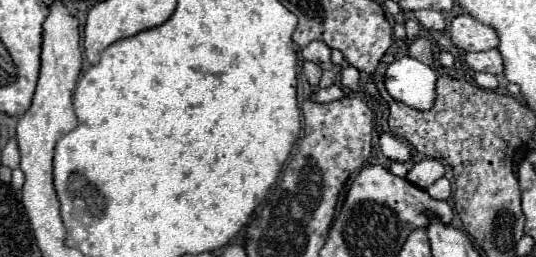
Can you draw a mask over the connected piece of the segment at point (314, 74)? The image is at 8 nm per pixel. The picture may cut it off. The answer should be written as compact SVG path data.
M303 62L303 74L307 76L307 82L311 86L317 86L319 84L319 78L321 78L321 68L313 62Z

